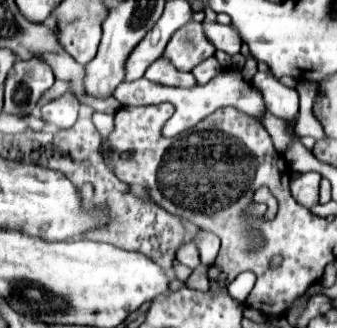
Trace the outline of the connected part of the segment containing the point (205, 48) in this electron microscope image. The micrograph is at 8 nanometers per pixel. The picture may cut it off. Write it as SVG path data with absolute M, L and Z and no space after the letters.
M190 21L168 41L164 59L168 59L178 71L192 71L200 61L214 55L214 51L214 45L202 33L202 25Z

